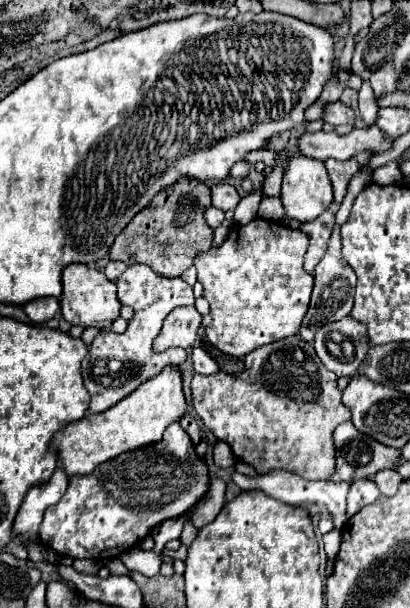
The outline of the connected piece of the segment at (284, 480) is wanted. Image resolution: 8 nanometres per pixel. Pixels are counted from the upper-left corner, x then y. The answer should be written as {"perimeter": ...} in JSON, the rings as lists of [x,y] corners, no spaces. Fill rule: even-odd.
{"perimeter":[[[235,472],[231,476],[231,480],[243,488],[243,490],[255,490],[255,488],[265,488],[265,492],[275,498],[275,500],[281,500],[281,502],[287,502],[287,504],[295,504],[295,502],[325,502],[325,506],[329,508],[331,512],[331,518],[333,524],[335,524],[335,530],[341,530],[343,524],[347,522],[347,514],[345,514],[345,498],[347,498],[347,492],[349,492],[349,484],[343,482],[343,484],[335,484],[335,482],[327,482],[327,480],[317,480],[317,482],[311,482],[311,480],[303,480],[291,472],[271,472],[269,476],[257,476],[257,478],[247,478],[239,472]]]}

